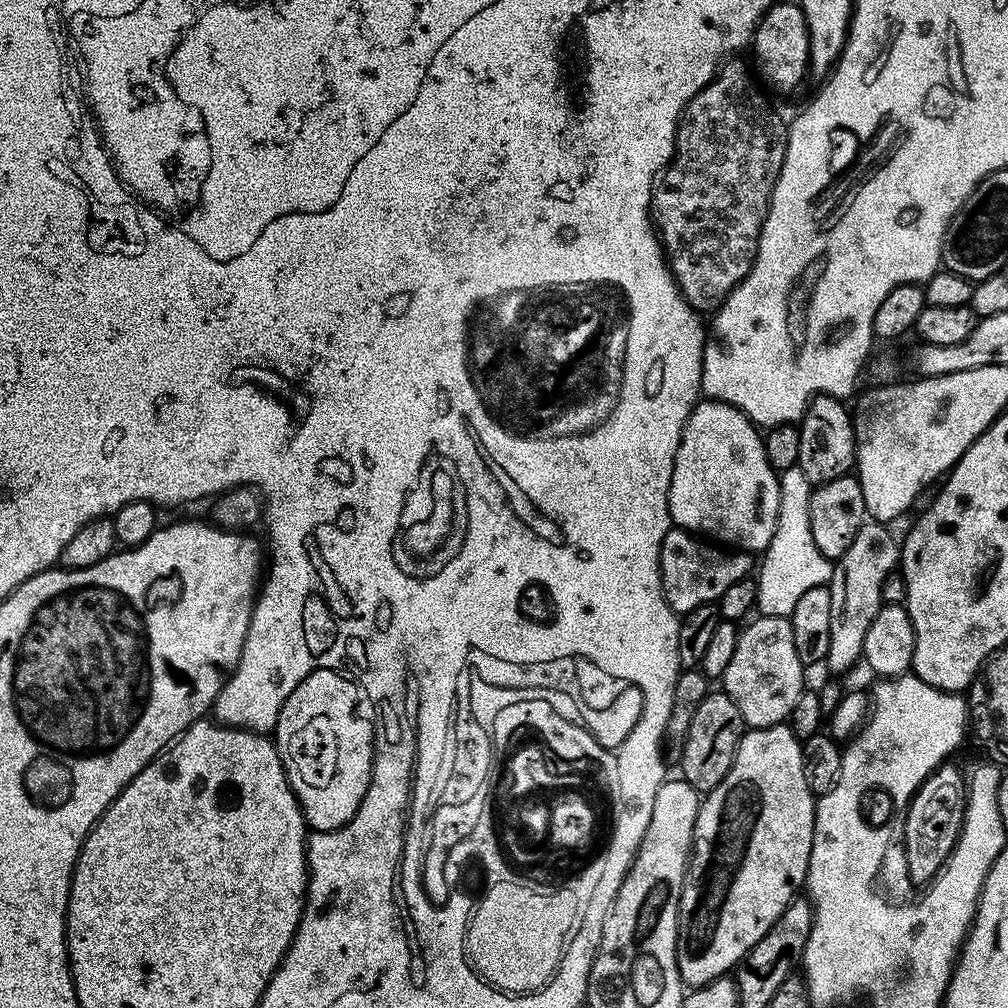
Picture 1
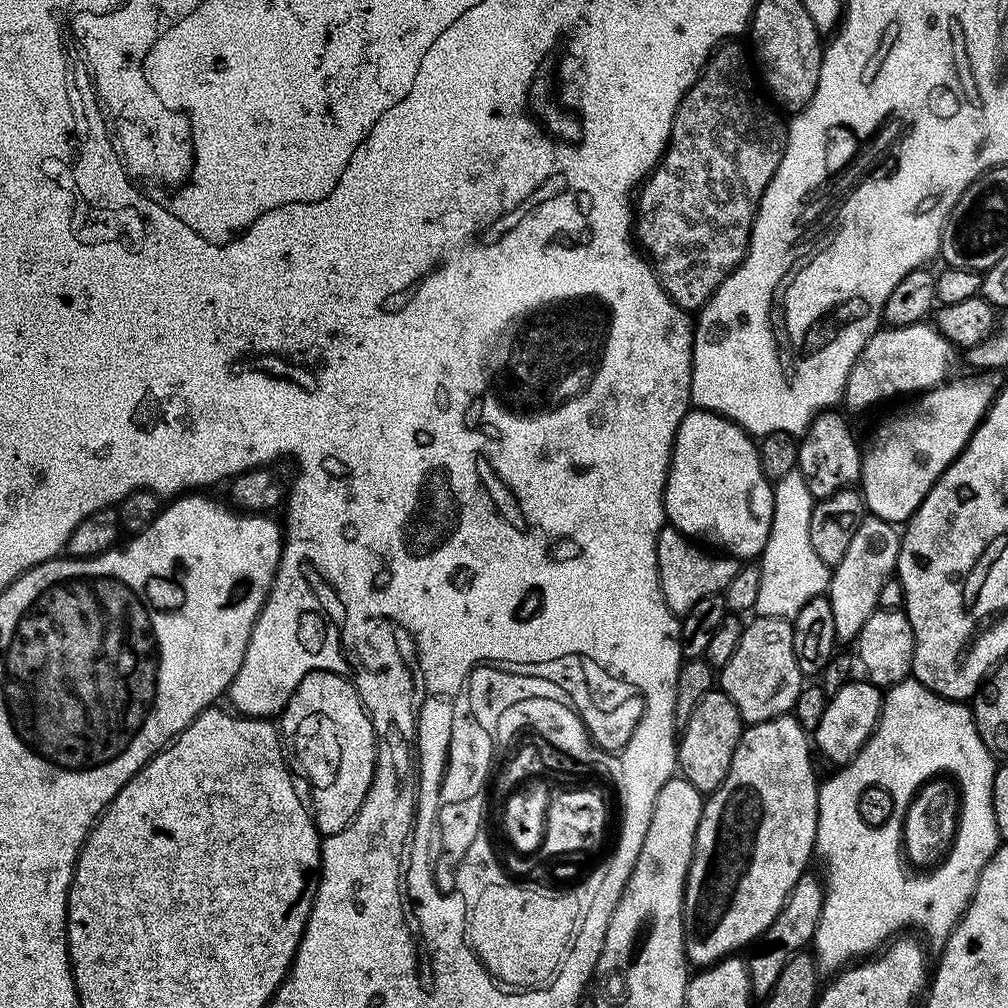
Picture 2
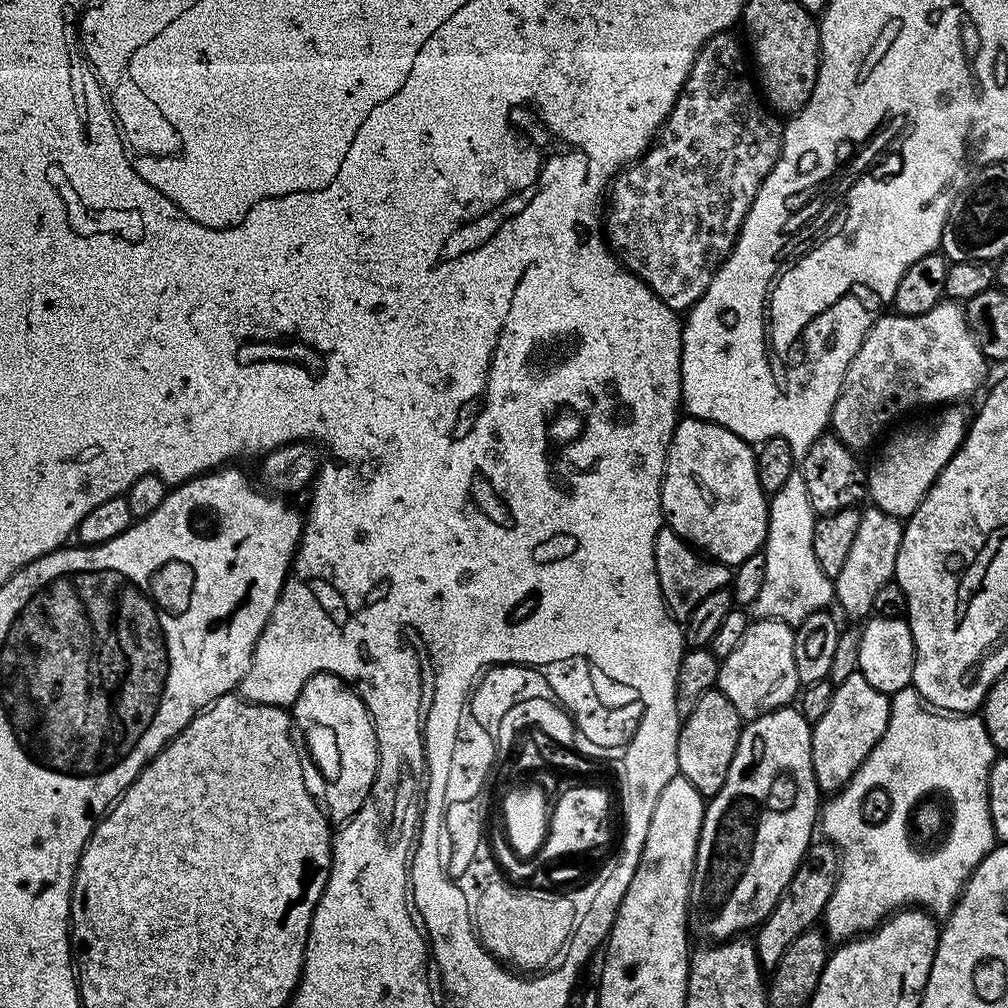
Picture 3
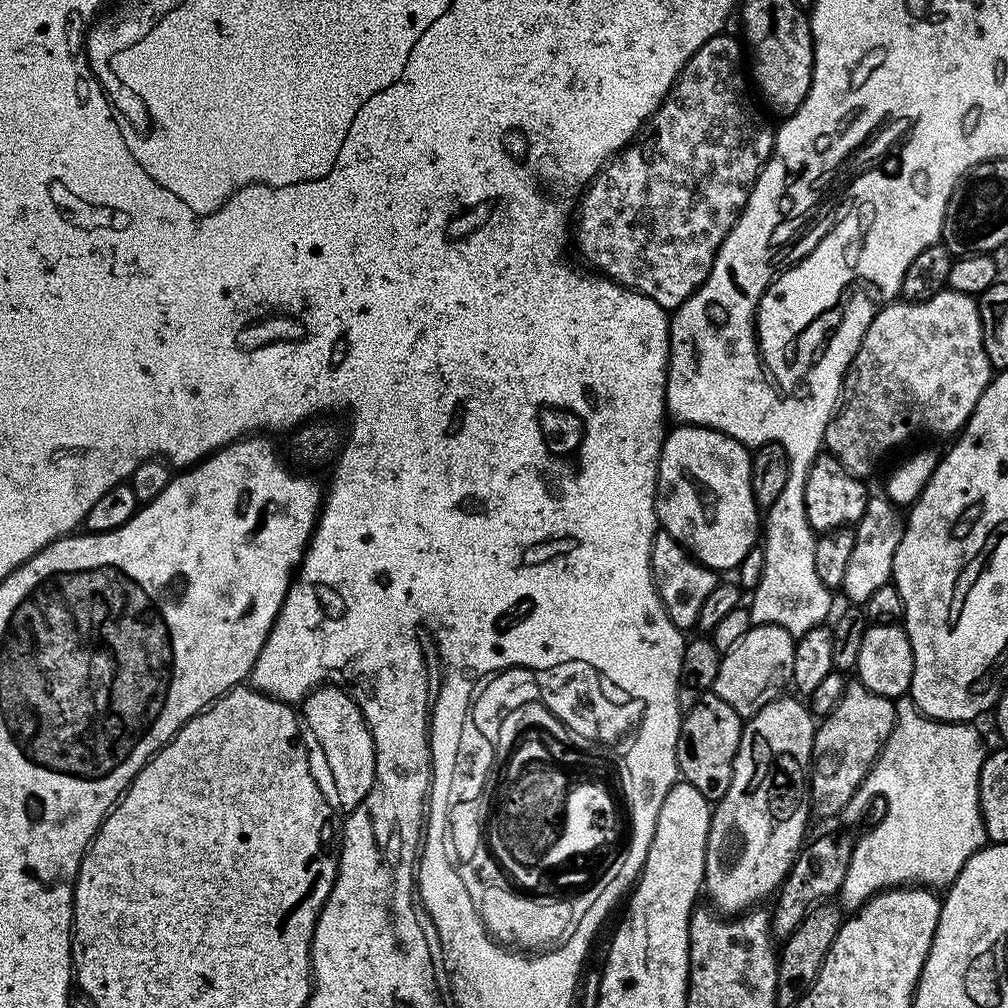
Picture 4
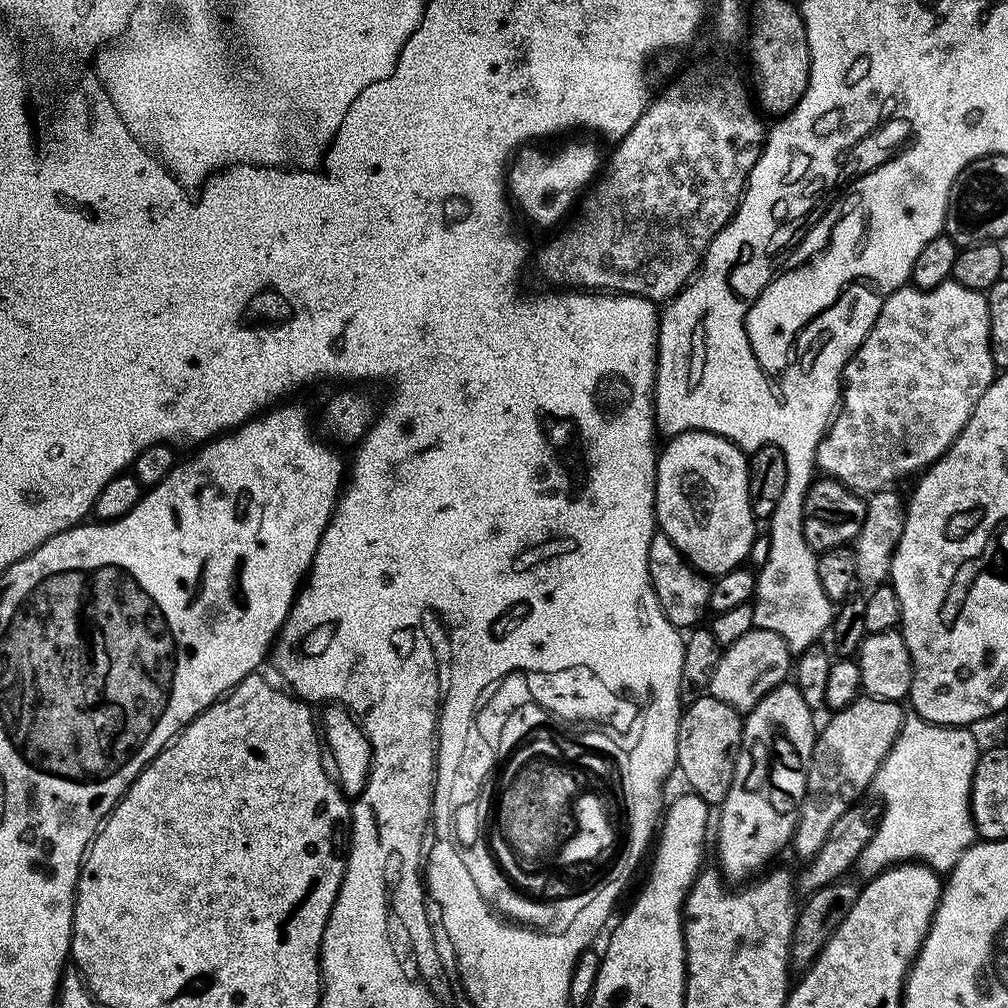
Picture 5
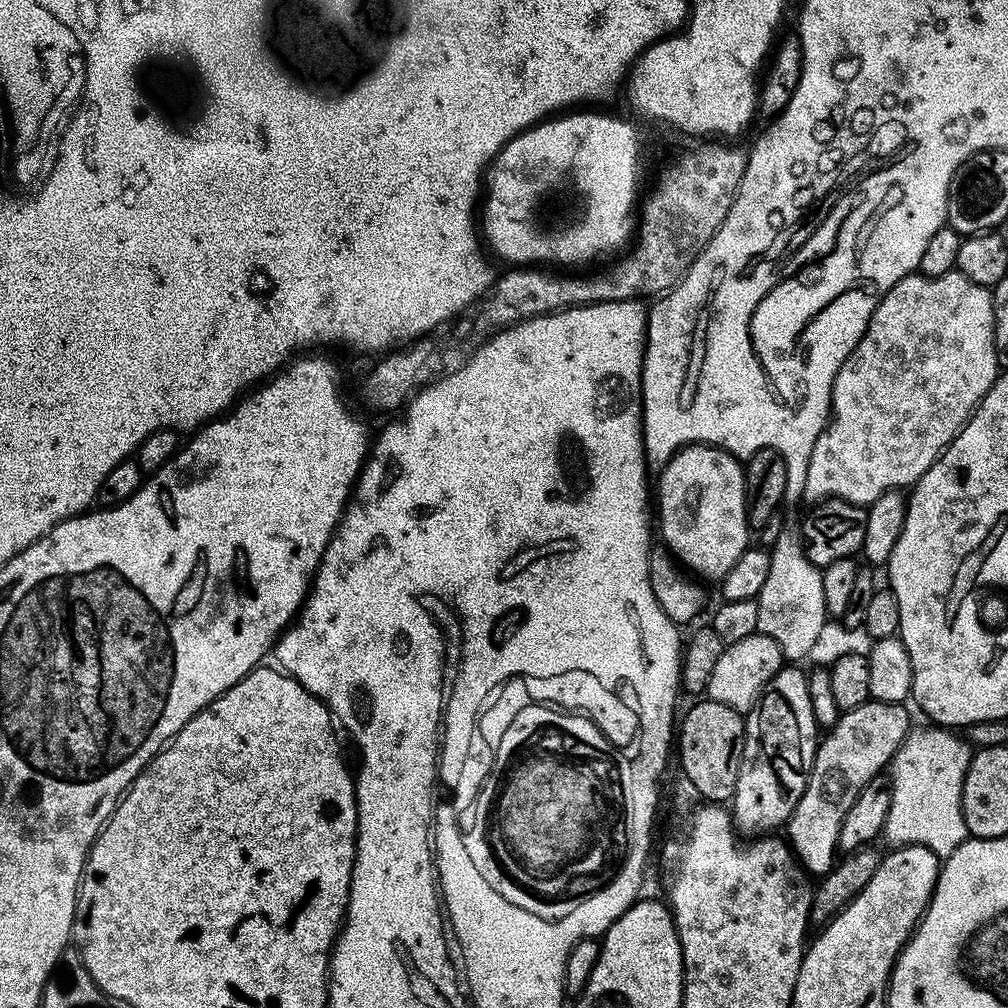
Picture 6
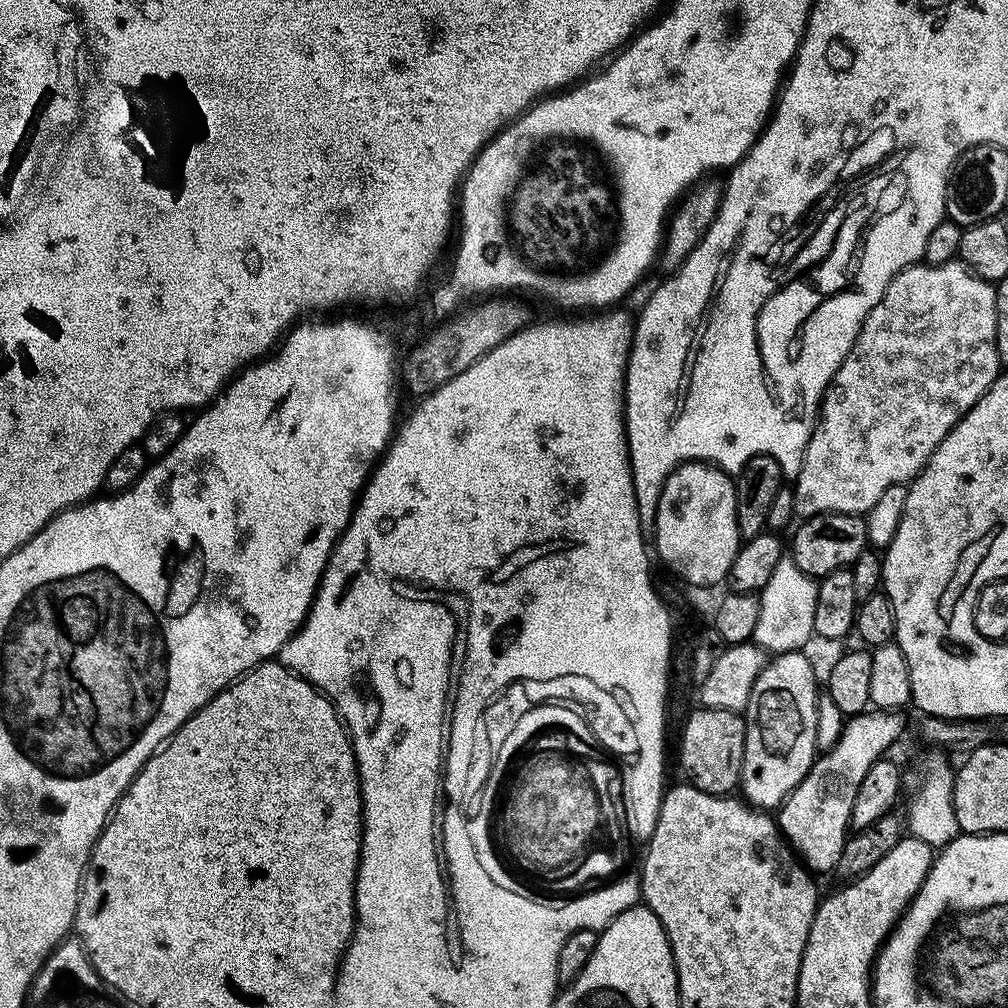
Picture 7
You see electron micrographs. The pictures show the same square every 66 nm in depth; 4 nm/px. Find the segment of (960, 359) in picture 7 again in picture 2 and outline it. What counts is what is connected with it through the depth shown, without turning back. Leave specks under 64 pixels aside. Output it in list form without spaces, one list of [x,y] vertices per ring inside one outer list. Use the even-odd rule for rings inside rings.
[[[935,323],[911,324],[901,328],[881,327],[868,339],[866,346],[862,346],[862,354],[858,354],[846,378],[843,407],[848,407],[852,412],[864,412],[895,396],[912,398],[937,388],[949,379],[948,371],[956,355],[957,349]]]

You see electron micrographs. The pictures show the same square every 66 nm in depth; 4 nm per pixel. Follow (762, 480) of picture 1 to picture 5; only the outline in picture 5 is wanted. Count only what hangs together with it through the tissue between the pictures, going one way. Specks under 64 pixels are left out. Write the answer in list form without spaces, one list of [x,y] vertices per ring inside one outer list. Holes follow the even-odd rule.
[[[683,432],[671,437],[667,441],[668,445],[659,449],[656,458],[656,523],[659,531],[670,538],[672,545],[684,555],[685,560],[696,569],[697,572],[704,573],[709,578],[715,578],[726,574],[730,570],[741,567],[748,560],[748,551],[758,535],[758,524],[750,510],[750,494],[748,493],[748,456],[741,448],[727,440],[725,436],[719,436],[713,432]]]

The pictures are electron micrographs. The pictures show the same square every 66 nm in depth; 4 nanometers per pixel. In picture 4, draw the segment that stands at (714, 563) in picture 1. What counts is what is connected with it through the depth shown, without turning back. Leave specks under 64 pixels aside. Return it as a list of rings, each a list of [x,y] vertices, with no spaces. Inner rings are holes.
[[[663,530],[657,531],[652,543],[650,566],[652,581],[670,622],[674,622],[674,626],[681,630],[695,629],[698,610],[702,610],[702,602],[706,602],[706,597],[716,589],[718,583],[716,569],[701,564],[688,549],[682,547],[671,534]]]

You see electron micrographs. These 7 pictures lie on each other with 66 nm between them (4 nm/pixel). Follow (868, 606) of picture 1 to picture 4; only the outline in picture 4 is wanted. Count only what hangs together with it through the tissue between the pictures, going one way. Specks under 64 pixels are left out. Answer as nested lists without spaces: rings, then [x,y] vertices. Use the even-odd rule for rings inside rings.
[[[883,494],[869,495],[866,510],[859,522],[854,525],[856,541],[854,542],[854,551],[850,553],[850,562],[846,566],[846,578],[842,589],[843,595],[848,595],[850,598],[848,600],[853,605],[862,606],[868,601],[870,594],[874,594],[874,590],[878,590],[878,586],[892,580],[894,554],[898,550],[898,542],[902,542],[905,523],[905,513],[887,496]]]

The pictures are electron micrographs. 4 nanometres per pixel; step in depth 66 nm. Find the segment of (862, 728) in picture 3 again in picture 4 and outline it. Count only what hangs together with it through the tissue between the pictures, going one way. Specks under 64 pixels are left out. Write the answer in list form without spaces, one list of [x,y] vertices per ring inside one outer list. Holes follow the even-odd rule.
[[[859,682],[845,683],[838,706],[819,721],[812,743],[808,795],[815,815],[817,812],[820,816],[839,817],[843,813],[872,764],[880,757],[894,725],[896,705],[889,697],[874,694],[874,690],[866,690],[866,686]]]

